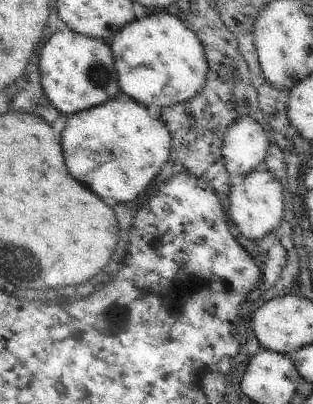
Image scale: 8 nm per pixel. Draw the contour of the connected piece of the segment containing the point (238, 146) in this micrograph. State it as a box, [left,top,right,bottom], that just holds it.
[222,117,268,180]

